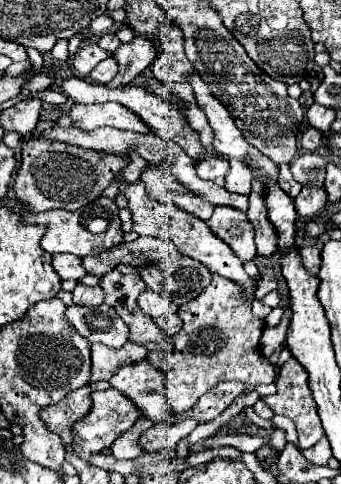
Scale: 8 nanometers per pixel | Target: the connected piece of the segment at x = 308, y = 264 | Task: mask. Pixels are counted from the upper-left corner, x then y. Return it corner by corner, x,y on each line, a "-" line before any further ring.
303,247
299,249
299,255
303,257
303,267
309,273
319,273
319,265
321,265
321,251
317,247

